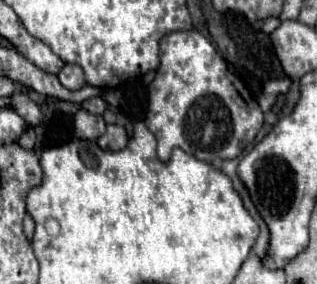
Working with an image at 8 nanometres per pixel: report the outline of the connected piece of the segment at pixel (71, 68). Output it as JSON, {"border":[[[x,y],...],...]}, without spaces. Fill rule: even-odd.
{"border":[[[64,64],[62,70],[58,72],[58,80],[68,90],[80,90],[86,84],[84,72],[78,64]]]}

